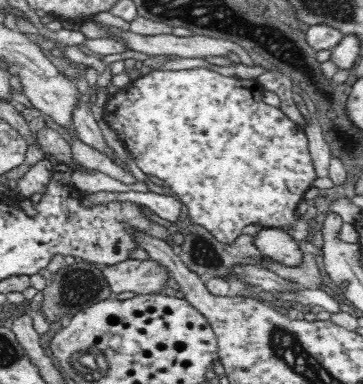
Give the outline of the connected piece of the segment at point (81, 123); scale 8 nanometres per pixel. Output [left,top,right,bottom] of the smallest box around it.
[73,101,122,165]

